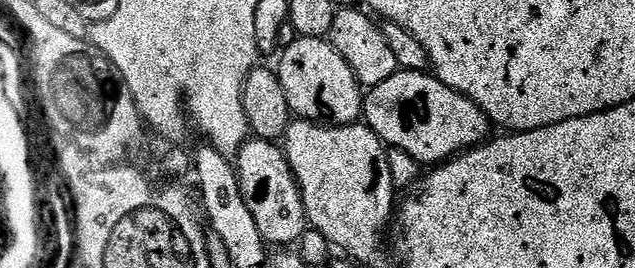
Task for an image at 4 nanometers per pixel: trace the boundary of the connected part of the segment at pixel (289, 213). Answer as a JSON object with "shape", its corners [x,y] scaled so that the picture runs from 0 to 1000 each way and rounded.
{"shape":[[[394,515],[386,526],[378,567],[372,571],[370,623],[373,672],[380,683],[380,720],[419,914],[461,910],[466,896],[469,907],[483,862],[487,817],[468,668],[449,586],[447,549],[428,522]]]}

